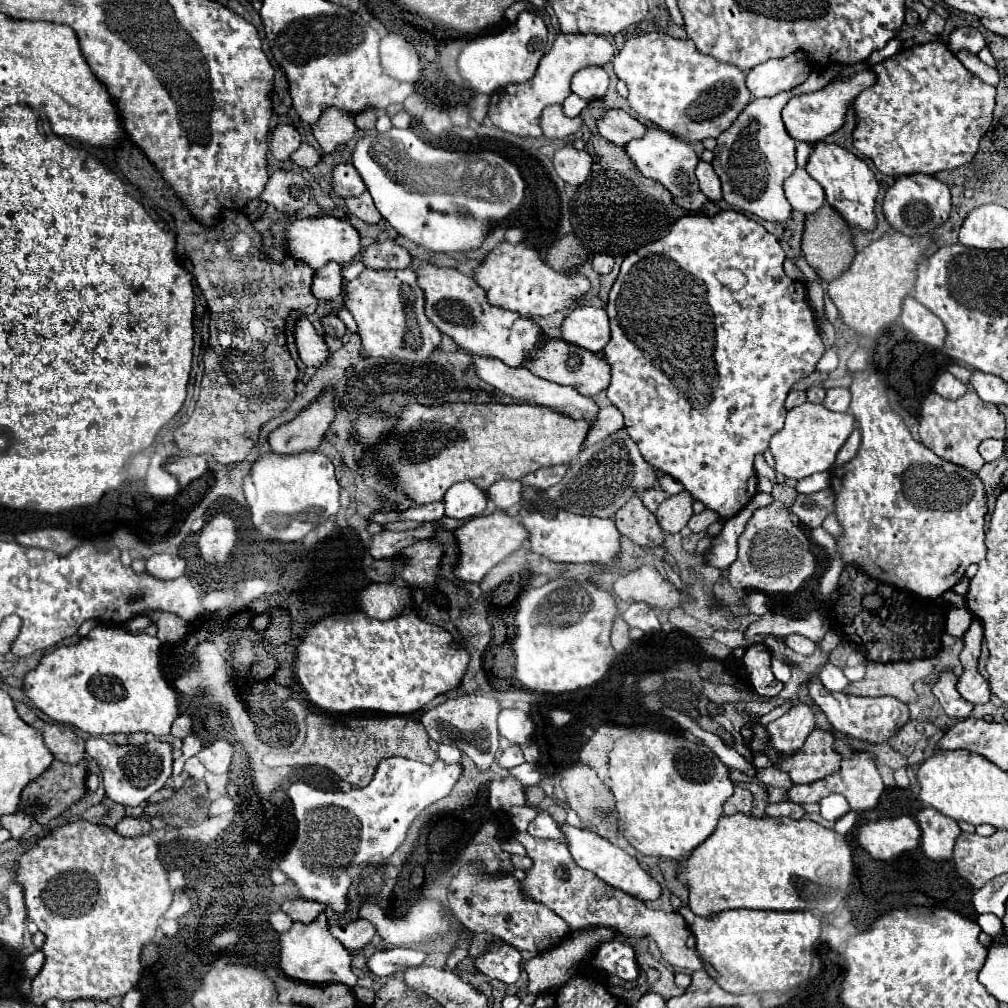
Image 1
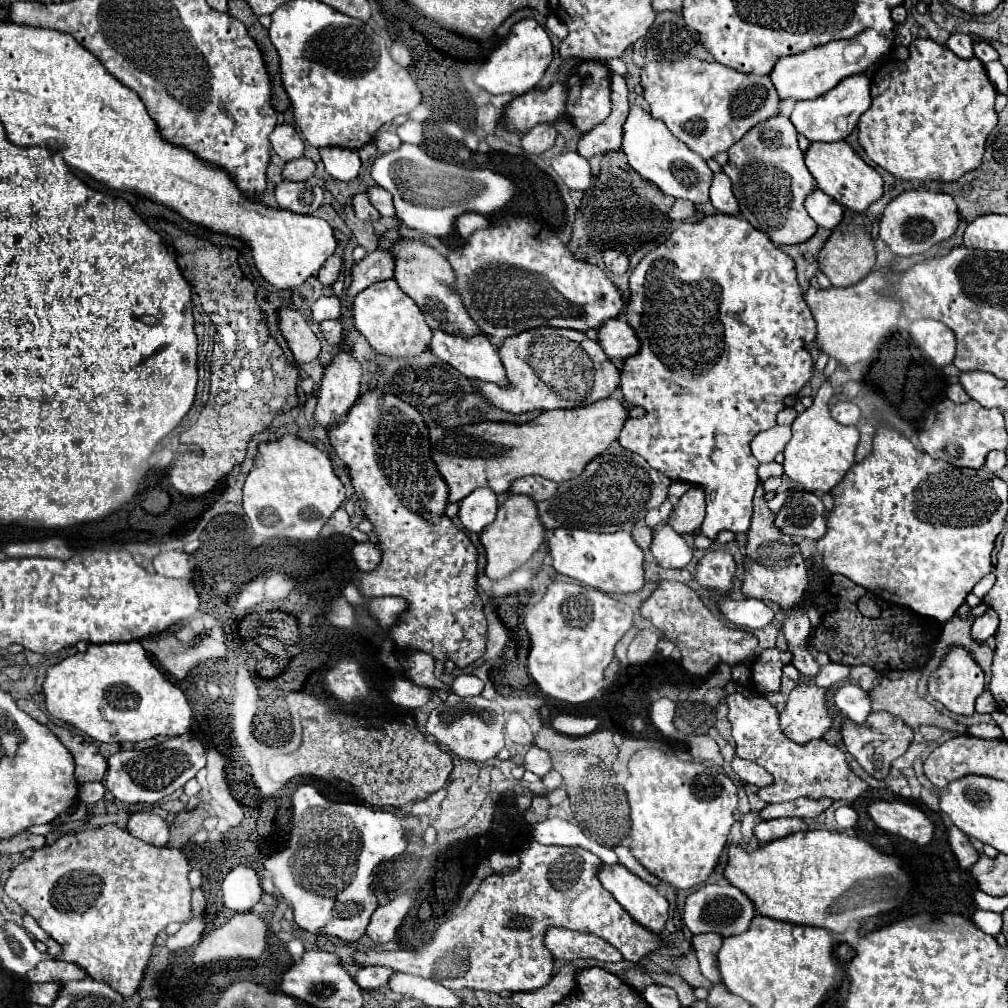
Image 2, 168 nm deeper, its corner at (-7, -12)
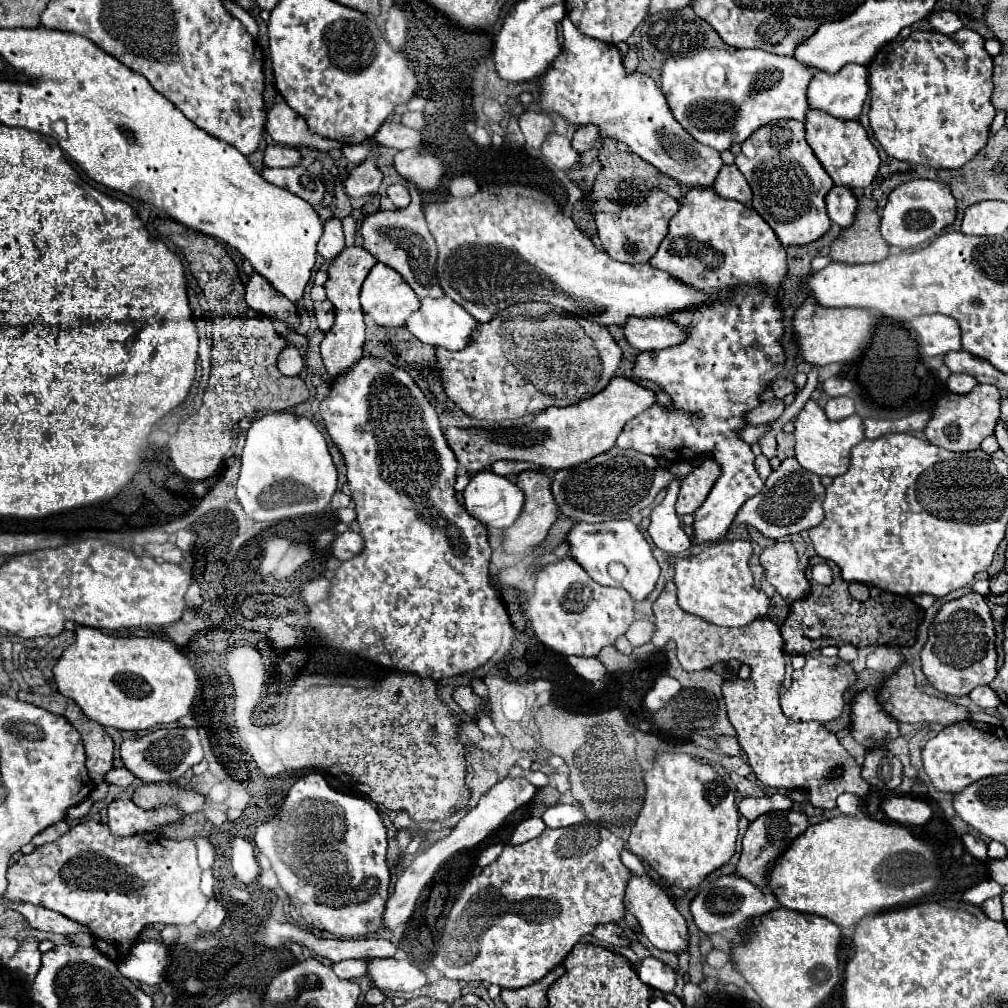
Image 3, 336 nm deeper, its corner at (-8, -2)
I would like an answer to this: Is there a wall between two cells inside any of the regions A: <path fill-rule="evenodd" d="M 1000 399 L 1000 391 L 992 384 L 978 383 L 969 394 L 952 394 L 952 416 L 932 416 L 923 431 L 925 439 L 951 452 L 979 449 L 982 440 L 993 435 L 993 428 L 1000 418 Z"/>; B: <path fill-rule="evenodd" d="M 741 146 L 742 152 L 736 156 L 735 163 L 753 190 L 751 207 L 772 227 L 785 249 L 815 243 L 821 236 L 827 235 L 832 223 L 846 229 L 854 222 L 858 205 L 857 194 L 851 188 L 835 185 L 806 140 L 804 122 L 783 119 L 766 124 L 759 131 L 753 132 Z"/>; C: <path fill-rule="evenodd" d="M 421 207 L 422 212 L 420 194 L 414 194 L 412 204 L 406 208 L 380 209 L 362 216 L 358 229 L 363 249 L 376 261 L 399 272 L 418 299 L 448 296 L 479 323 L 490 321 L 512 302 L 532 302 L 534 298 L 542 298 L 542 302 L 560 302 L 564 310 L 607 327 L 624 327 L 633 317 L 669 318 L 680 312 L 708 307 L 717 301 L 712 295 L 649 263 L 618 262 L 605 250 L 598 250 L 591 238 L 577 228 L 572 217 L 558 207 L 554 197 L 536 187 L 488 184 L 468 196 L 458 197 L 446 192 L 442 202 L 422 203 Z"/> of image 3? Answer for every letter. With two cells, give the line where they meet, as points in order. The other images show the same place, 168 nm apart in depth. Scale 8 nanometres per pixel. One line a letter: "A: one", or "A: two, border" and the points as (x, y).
A: one
B: two, border (835, 185), (827, 192), (824, 198), (827, 215), (833, 222)
C: two, border (423, 212), (424, 223), (432, 236), (436, 248), (434, 264), (436, 279), (445, 295)

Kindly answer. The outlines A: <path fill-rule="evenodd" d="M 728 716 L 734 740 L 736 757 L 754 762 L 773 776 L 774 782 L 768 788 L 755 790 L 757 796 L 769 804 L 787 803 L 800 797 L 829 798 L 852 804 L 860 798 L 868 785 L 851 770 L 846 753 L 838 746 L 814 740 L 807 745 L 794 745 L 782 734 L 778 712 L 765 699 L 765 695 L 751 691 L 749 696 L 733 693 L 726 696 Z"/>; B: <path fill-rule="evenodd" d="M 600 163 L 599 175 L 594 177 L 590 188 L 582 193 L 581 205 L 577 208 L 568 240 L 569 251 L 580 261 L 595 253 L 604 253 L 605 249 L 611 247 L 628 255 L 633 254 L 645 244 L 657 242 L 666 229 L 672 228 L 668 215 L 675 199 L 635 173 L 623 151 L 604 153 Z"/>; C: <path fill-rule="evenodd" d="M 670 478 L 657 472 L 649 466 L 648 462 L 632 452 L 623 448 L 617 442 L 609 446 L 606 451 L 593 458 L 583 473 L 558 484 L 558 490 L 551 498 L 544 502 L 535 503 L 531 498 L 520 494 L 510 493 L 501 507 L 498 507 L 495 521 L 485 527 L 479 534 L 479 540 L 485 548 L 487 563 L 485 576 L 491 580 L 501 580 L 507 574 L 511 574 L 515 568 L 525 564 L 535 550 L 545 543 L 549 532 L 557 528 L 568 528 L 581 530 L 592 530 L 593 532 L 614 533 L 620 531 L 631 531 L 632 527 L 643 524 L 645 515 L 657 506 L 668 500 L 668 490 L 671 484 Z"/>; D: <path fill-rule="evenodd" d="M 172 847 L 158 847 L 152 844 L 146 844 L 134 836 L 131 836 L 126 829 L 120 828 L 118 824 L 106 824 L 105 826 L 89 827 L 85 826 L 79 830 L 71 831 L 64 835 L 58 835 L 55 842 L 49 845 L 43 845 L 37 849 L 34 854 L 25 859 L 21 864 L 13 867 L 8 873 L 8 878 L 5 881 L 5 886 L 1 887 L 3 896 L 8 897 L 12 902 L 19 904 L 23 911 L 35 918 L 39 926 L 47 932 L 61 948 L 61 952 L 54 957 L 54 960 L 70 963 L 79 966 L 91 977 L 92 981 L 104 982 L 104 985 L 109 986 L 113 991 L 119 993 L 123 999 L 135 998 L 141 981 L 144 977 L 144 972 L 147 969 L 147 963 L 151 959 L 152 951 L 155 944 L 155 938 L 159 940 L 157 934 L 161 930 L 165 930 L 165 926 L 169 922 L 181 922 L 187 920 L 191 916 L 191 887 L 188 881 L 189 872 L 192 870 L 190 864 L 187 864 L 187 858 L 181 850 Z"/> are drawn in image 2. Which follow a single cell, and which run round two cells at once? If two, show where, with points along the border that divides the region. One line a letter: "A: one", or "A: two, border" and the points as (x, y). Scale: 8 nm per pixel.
A: one
B: one
C: two, border (536, 503), (537, 517), (540, 524), (548, 532)
D: one

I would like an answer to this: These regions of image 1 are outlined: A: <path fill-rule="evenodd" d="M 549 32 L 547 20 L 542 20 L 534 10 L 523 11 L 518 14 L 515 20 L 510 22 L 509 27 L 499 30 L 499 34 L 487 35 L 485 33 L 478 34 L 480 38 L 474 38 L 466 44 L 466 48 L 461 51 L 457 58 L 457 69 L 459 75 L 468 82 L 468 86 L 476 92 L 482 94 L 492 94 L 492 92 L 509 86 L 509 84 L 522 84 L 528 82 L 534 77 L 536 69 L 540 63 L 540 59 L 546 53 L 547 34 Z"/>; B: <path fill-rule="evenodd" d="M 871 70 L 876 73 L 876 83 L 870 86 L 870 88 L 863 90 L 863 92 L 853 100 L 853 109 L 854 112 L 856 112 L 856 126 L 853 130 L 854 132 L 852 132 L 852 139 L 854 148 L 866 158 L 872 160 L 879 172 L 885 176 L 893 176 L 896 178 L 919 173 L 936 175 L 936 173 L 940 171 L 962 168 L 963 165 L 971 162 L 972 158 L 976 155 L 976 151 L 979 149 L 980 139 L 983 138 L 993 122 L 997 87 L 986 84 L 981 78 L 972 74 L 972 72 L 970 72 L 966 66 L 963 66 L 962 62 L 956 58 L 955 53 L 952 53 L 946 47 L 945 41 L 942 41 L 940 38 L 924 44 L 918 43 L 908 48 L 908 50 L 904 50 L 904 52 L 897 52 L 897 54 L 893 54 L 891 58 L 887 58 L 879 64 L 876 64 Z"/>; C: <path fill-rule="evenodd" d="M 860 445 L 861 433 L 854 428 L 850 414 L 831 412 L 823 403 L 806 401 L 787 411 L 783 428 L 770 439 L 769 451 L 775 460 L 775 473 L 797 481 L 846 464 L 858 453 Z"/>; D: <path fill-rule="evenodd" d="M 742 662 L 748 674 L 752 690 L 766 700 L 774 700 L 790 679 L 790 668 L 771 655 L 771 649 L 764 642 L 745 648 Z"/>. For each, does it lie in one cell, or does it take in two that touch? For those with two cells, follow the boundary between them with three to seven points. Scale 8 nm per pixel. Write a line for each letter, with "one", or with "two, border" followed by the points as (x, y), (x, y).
A: one
B: one
C: two, border (854, 428), (837, 451), (834, 465)
D: two, border (772, 656), (769, 668), (771, 673), (782, 684)

